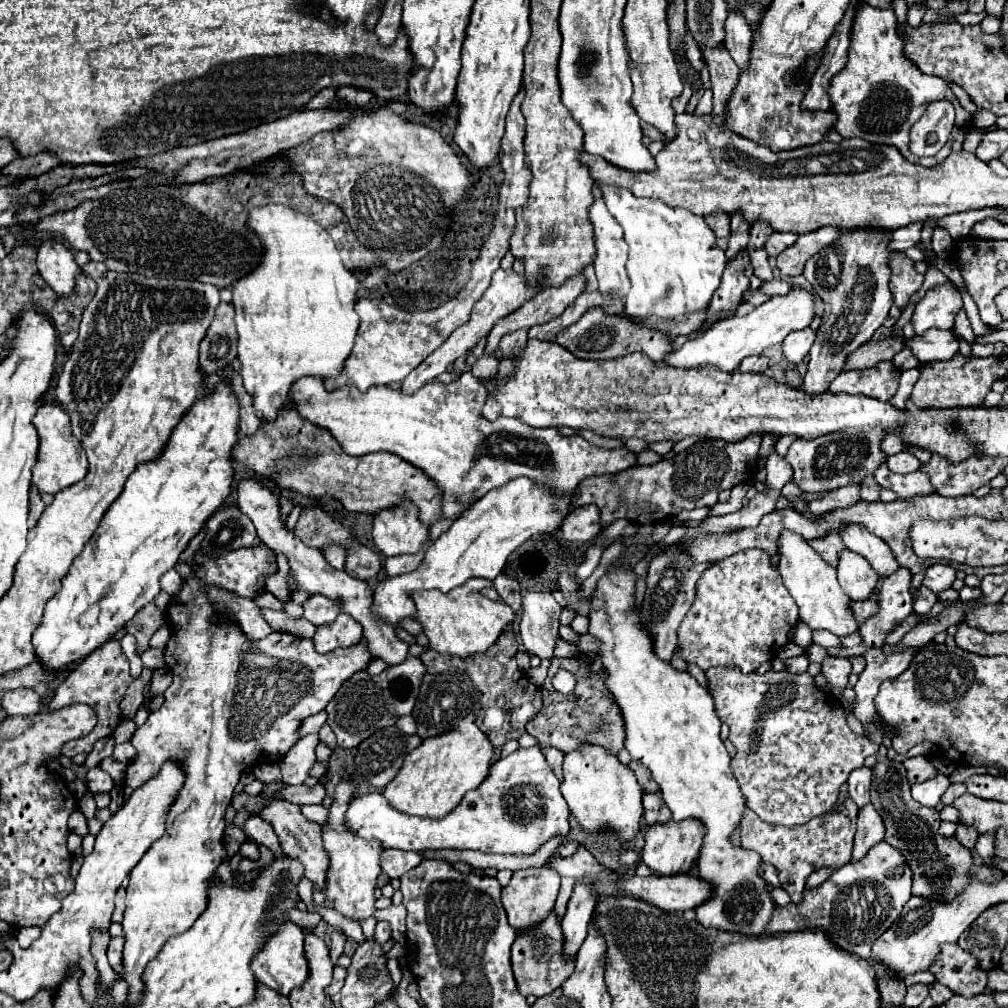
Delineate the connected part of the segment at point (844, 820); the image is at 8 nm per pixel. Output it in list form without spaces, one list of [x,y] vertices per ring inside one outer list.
[[[846,798],[834,810],[798,826],[772,826],[762,822],[752,810],[746,808],[742,824],[740,824],[740,838],[742,846],[748,850],[756,850],[762,862],[770,862],[778,870],[780,886],[790,894],[792,902],[802,900],[802,892],[806,886],[806,878],[824,866],[840,868],[852,858],[852,842],[856,832],[856,816],[858,806],[852,798]]]

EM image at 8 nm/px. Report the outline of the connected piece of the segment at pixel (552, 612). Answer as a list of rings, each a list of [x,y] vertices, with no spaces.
[[[526,592],[522,598],[520,638],[528,654],[538,658],[552,658],[558,636],[558,616],[562,606],[550,592]]]

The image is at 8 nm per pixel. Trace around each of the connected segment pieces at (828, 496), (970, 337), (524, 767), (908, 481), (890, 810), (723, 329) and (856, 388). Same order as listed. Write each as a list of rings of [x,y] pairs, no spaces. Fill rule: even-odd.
[[[850,484],[850,486],[844,486],[844,488],[828,490],[828,492],[824,492],[822,498],[812,500],[808,504],[810,512],[816,514],[816,516],[824,516],[824,514],[834,512],[838,508],[848,508],[848,506],[852,506],[852,504],[856,504],[860,500],[858,492],[860,492],[858,484]]]
[[[963,308],[956,315],[954,328],[956,328],[956,332],[958,332],[966,342],[970,342],[970,344],[974,342],[976,336],[974,336],[974,332],[972,332],[972,326]]]
[[[538,746],[520,748],[492,764],[490,774],[478,790],[444,818],[418,818],[394,810],[378,792],[356,796],[346,812],[346,824],[360,838],[376,838],[386,848],[398,850],[480,850],[492,854],[534,854],[548,838],[570,832],[570,810],[560,794],[560,780],[554,776]],[[428,846],[428,848],[402,848]]]
[[[882,464],[874,472],[874,478],[878,480],[878,484],[882,488],[894,490],[898,494],[898,498],[910,498],[910,496],[916,496],[916,494],[934,492],[926,474],[920,474],[920,470],[910,472],[910,474],[896,474],[896,472],[890,472],[886,464]]]
[[[880,746],[878,750],[878,762],[872,768],[872,804],[882,814],[886,824],[886,840],[898,848],[912,868],[914,884],[912,894],[926,896],[926,898],[938,898],[938,900],[950,900],[956,898],[962,888],[968,886],[970,878],[978,878],[984,882],[994,882],[1002,878],[1000,870],[974,866],[972,852],[962,846],[956,838],[946,838],[940,834],[940,816],[934,808],[926,808],[918,804],[910,796],[910,784],[906,780],[906,768],[900,762],[892,762],[886,756],[886,748]]]
[[[792,290],[788,296],[772,296],[766,304],[754,308],[746,316],[732,316],[712,324],[702,336],[688,340],[680,350],[668,352],[664,362],[670,366],[696,368],[700,364],[720,364],[722,370],[734,372],[746,356],[760,354],[772,344],[784,342],[794,330],[804,330],[814,318],[814,298],[806,290]]]
[[[892,360],[878,362],[872,368],[866,370],[846,370],[842,372],[832,384],[832,394],[866,394],[870,398],[888,402],[894,396],[894,390],[898,390],[900,382],[900,370],[894,368]]]

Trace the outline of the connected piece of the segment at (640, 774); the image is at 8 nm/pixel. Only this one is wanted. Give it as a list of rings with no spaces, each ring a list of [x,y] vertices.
[[[630,760],[628,766],[634,770],[634,774],[636,774],[636,778],[638,778],[638,784],[640,784],[644,790],[658,792],[658,784],[656,784],[656,780],[652,778],[650,770],[646,770],[646,766],[642,766],[642,762],[638,762],[638,760]]]

